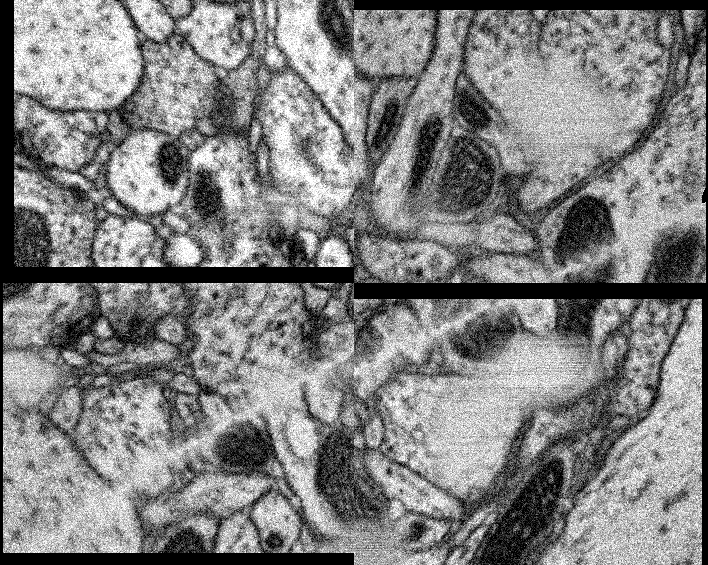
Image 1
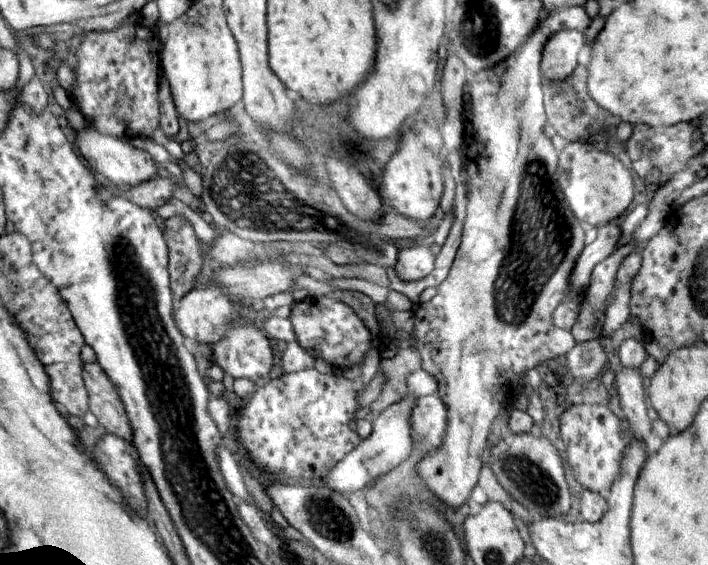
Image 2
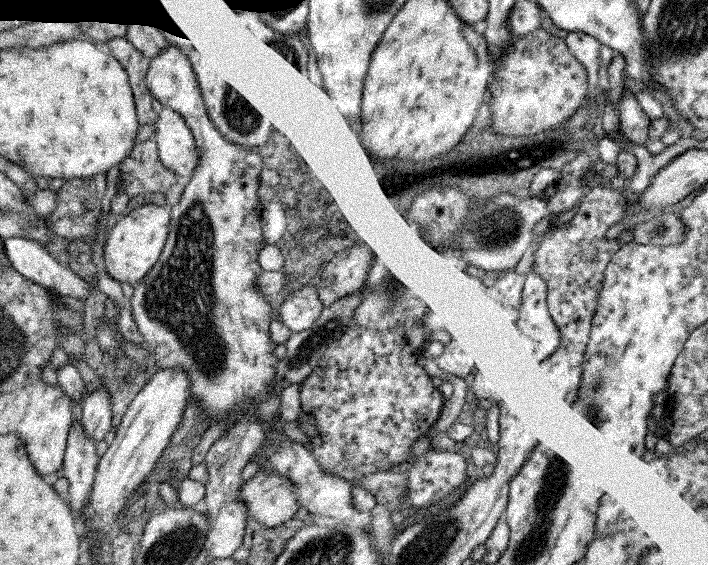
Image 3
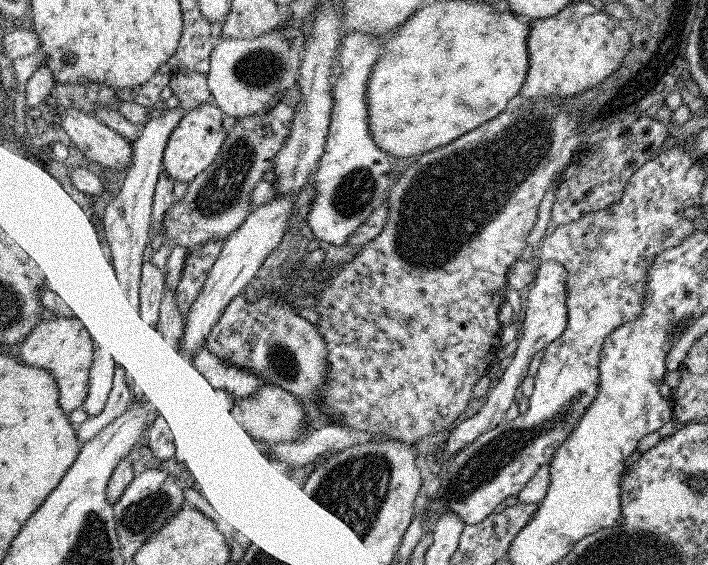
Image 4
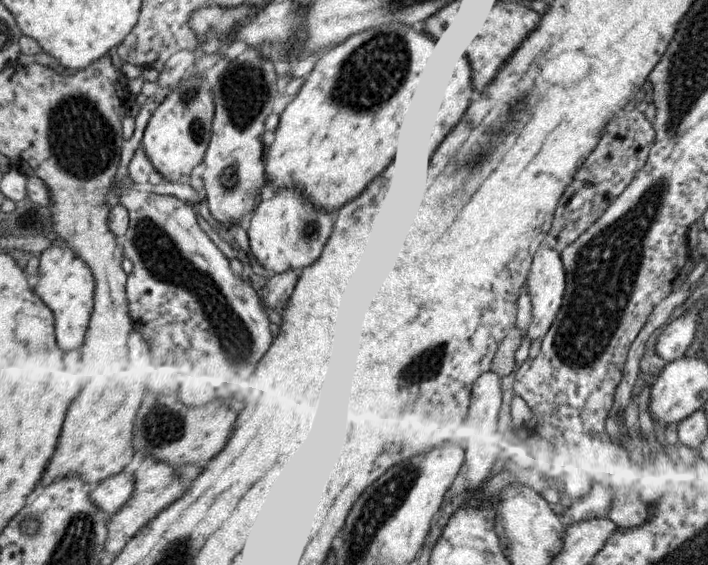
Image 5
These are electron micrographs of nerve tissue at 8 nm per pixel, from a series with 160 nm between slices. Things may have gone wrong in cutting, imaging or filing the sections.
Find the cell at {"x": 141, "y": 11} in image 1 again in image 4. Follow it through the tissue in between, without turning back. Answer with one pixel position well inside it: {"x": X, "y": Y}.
{"x": 247, "y": 77}

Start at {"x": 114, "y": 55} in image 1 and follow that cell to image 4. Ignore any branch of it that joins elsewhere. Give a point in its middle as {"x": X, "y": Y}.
{"x": 101, "y": 17}

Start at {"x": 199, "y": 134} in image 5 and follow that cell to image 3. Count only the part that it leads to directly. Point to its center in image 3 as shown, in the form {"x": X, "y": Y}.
{"x": 136, "y": 243}

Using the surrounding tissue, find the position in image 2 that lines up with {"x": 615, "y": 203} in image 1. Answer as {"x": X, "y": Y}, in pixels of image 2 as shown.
{"x": 93, "y": 214}

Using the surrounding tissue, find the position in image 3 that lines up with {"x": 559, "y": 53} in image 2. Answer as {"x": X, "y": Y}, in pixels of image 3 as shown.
{"x": 172, "y": 123}

